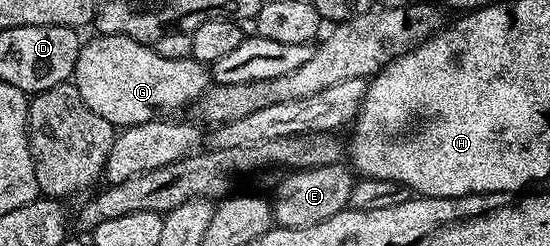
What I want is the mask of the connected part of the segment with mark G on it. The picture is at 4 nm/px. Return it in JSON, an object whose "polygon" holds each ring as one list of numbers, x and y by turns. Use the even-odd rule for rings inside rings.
{"polygon":[[94,35,94,40,86,39,79,50,79,62,75,62,72,84,79,90,79,98,107,122,115,126,142,124,173,114,180,104,196,101,197,97,210,87,211,72,198,60,183,58,162,58,148,44,140,44,126,36]]}

